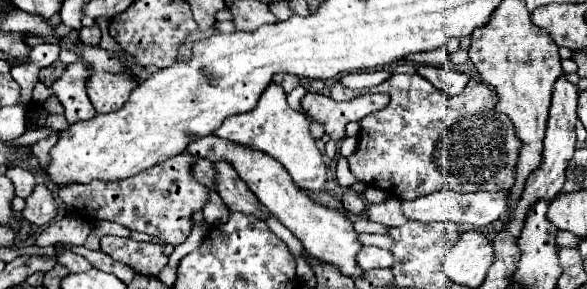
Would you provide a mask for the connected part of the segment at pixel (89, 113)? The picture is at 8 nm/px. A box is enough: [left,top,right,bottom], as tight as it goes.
[33,60,96,124]

